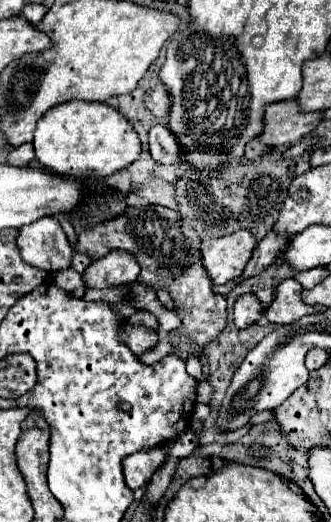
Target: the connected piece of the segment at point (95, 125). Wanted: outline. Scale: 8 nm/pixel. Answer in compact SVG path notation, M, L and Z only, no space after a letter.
M70 100L48 110L36 126L34 148L36 160L46 170L72 178L106 178L138 160L142 152L140 138L122 112L104 102L86 100Z

